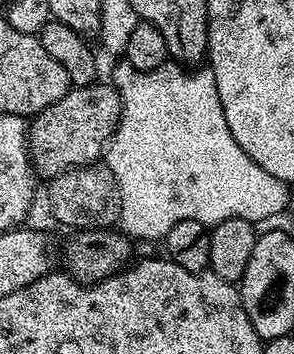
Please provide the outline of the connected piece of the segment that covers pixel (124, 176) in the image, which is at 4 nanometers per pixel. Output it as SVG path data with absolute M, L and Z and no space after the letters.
M128 61L119 63L110 80L119 94L120 120L105 149L104 162L119 184L121 231L137 241L158 242L180 221L208 220L208 227L212 228L212 180L220 176L212 156L246 155L226 123L212 70L189 70L175 62L165 62L156 70L140 71Z

